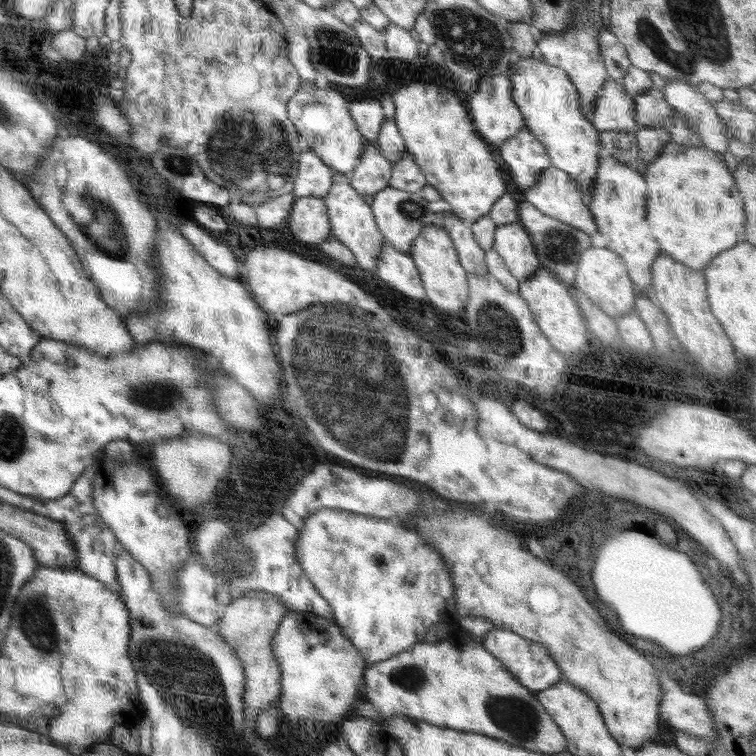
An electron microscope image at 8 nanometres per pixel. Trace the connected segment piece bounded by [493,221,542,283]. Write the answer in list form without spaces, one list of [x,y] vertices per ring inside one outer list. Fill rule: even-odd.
[[[518,221],[497,226],[493,249],[503,258],[512,276],[520,283],[542,268],[530,236]]]

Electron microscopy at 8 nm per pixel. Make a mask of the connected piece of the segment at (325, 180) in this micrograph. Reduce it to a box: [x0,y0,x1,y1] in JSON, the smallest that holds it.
[292,150,336,199]

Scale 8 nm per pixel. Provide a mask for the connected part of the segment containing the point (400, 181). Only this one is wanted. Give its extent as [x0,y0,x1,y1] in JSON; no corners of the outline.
[389,152,427,192]

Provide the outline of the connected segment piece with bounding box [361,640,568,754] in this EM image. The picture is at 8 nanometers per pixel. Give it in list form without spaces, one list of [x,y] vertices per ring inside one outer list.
[[[449,640],[418,642],[412,648],[390,656],[386,660],[366,665],[361,694],[378,707],[382,722],[398,715],[406,715],[442,728],[474,732],[474,734],[504,740],[512,746],[520,746],[530,752],[542,754],[567,752],[566,735],[560,731],[556,721],[548,715],[544,705],[538,701],[536,692],[524,687],[520,681],[516,680],[514,673],[511,673],[500,659],[486,651],[484,645],[472,644],[470,646],[468,643],[458,648],[458,644],[451,644]]]

